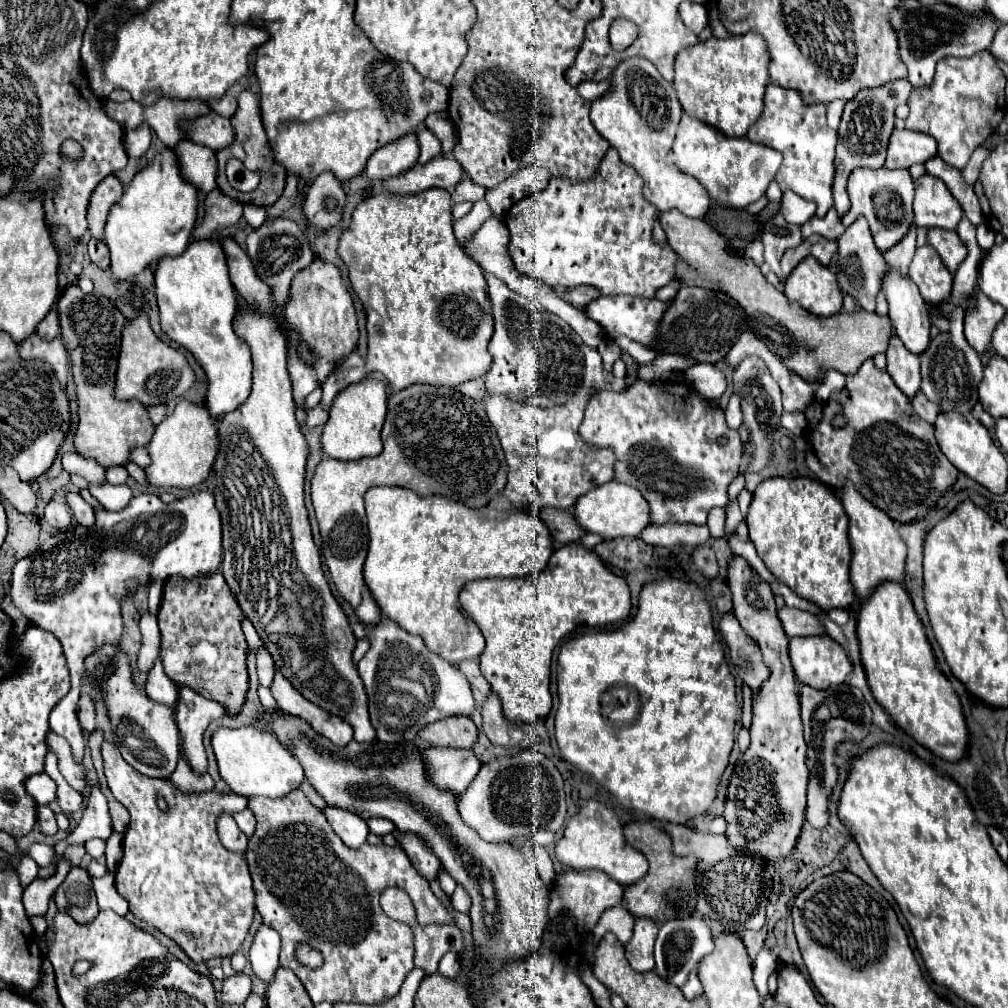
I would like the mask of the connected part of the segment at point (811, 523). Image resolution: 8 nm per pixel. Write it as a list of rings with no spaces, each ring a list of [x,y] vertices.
[[[772,477],[762,481],[752,497],[750,511],[746,515],[746,525],[750,531],[750,541],[754,543],[760,559],[768,571],[784,585],[788,585],[796,595],[806,601],[816,603],[822,611],[834,607],[848,607],[854,597],[854,587],[850,583],[850,559],[852,549],[848,543],[848,517],[834,489],[818,479],[808,477]]]

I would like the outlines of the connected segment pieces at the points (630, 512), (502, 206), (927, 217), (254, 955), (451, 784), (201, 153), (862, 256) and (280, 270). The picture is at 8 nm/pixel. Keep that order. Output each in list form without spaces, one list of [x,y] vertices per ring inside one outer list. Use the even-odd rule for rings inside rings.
[[[608,481],[602,487],[596,487],[594,491],[582,495],[582,499],[578,499],[574,505],[574,519],[586,533],[600,535],[604,541],[616,537],[638,537],[642,529],[650,525],[648,503],[640,495],[640,491],[616,481]]]
[[[526,167],[516,171],[512,177],[508,177],[504,183],[500,183],[494,189],[486,191],[486,201],[496,217],[504,215],[518,199],[534,193],[536,189],[546,187],[546,181],[550,181],[550,171],[542,167]]]
[[[922,175],[914,181],[914,221],[918,227],[956,229],[962,209],[942,179],[934,175]]]
[[[262,925],[254,937],[252,949],[250,949],[250,965],[252,973],[256,979],[260,979],[264,985],[270,985],[276,969],[280,967],[278,963],[280,955],[280,937],[272,927]]]
[[[432,747],[422,753],[422,763],[424,763],[424,771],[426,771],[426,777],[430,779],[430,783],[438,785],[440,791],[450,791],[456,799],[462,797],[468,783],[474,779],[474,775],[480,769],[480,761],[474,755],[474,751],[462,751],[462,749],[436,749],[436,747]]]
[[[180,141],[174,147],[182,177],[202,193],[216,189],[216,157],[214,151],[192,141]]]
[[[858,217],[838,239],[838,283],[842,287],[842,291],[850,293],[862,309],[866,311],[874,311],[876,305],[876,293],[880,291],[880,279],[886,273],[886,261],[882,257],[882,253],[878,251],[878,247],[874,247],[874,239],[870,235],[870,227],[866,223],[866,219]]]
[[[268,217],[258,229],[254,229],[248,239],[246,239],[246,251],[248,251],[248,257],[252,259],[254,263],[254,269],[256,269],[256,275],[270,287],[272,291],[272,301],[276,307],[282,307],[282,303],[286,301],[286,295],[288,295],[288,287],[290,287],[290,281],[292,277],[308,267],[314,259],[314,251],[310,247],[310,241],[306,239],[306,235],[302,233],[302,229],[290,221],[290,219],[282,219],[282,217]]]

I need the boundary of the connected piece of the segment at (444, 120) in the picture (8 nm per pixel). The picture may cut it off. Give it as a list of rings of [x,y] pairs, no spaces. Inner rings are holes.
[[[430,113],[424,123],[442,141],[444,155],[450,155],[450,151],[456,145],[456,127],[448,117],[448,113]]]

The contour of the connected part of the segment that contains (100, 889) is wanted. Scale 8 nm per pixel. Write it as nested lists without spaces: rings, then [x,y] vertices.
[[[106,871],[104,877],[92,877],[92,887],[96,891],[100,909],[112,909],[118,915],[126,915],[128,913],[128,903],[116,893],[114,887],[114,875],[110,871]]]

